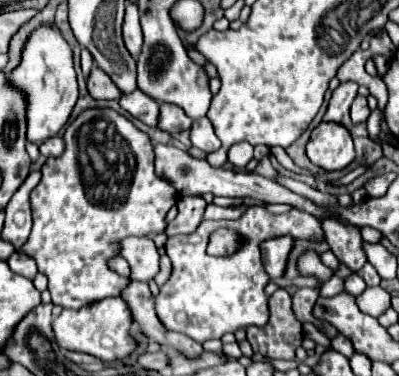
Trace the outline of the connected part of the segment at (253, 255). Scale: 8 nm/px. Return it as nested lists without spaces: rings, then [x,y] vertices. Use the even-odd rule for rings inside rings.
[[[252,204],[236,220],[202,220],[192,234],[170,236],[166,242],[166,254],[172,260],[172,274],[168,282],[160,286],[158,296],[154,296],[156,314],[162,324],[168,330],[182,332],[200,344],[212,338],[222,338],[226,332],[236,332],[238,328],[264,326],[268,322],[268,296],[264,294],[268,274],[262,268],[258,244],[282,234],[296,238],[320,238],[322,228],[308,212],[292,210],[276,216],[260,204]],[[218,228],[234,230],[240,236],[242,244],[234,254],[210,256],[206,252],[210,234]]]

